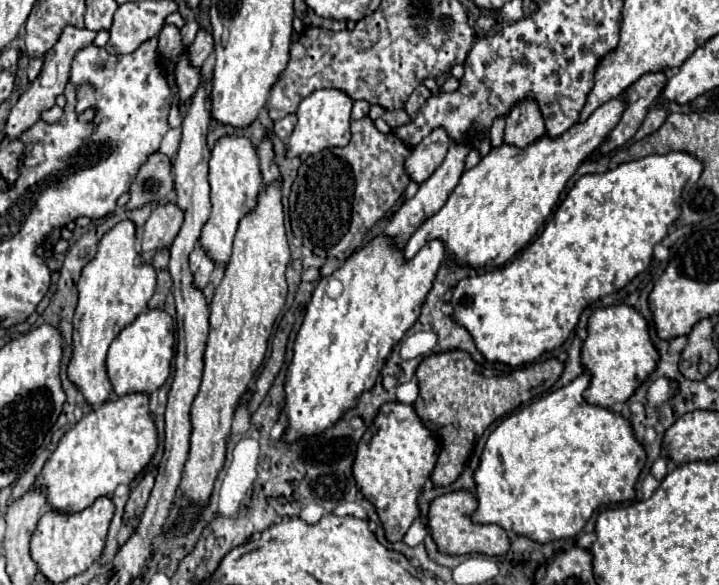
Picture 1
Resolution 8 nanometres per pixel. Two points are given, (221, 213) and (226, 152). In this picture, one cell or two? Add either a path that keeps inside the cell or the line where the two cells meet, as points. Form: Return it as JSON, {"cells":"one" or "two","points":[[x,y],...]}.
{"cells":"one","points":[[219,174]]}

